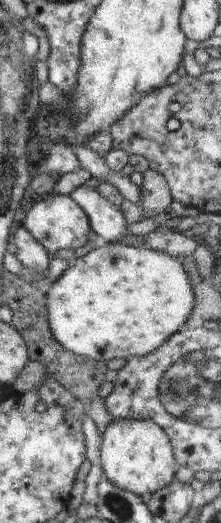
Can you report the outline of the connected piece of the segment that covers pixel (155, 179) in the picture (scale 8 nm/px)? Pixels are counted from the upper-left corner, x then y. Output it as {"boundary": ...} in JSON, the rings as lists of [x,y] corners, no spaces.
{"boundary":[[[148,168],[144,172],[139,190],[140,200],[136,204],[143,209],[145,218],[153,218],[163,211],[170,211],[172,196],[167,180],[155,170]]]}

